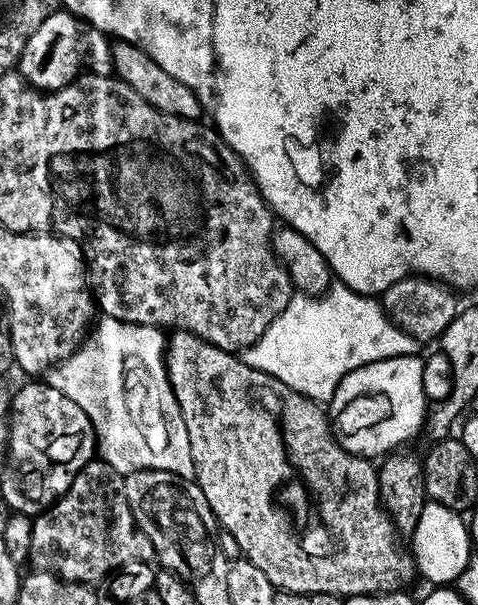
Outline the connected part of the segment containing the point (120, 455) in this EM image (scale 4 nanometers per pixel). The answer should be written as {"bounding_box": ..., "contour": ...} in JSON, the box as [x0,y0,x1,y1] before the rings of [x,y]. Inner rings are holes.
{"bounding_box":[56,316,195,478],"contour":[[[100,316],[94,322],[85,343],[80,345],[67,360],[59,362],[63,369],[56,365],[59,373],[63,373],[63,381],[59,381],[57,391],[61,391],[69,399],[73,399],[73,403],[77,403],[77,407],[81,407],[81,411],[85,411],[85,415],[91,420],[91,426],[95,429],[98,456],[121,475],[136,473],[142,469],[160,469],[169,471],[173,475],[194,478],[195,468],[193,467],[193,455],[189,451],[189,435],[185,431],[185,419],[181,419],[181,411],[177,407],[177,399],[173,395],[169,379],[166,377],[165,383],[159,383],[159,385],[165,385],[165,397],[145,395],[145,391],[149,391],[145,379],[141,379],[141,381],[129,379],[125,389],[123,389],[123,383],[119,383],[119,387],[115,387],[115,381],[110,379],[113,377],[111,363],[119,361],[119,353],[147,353],[147,357],[149,357],[147,361],[149,361],[151,369],[155,371],[157,365],[151,363],[151,359],[153,359],[151,353],[165,353],[165,333],[164,337],[163,333],[162,328],[154,325],[134,325],[121,319]],[[67,373],[71,373],[71,381],[67,381]],[[145,401],[169,401],[169,403],[165,403],[167,407],[163,407],[165,411],[169,411],[167,417],[171,417],[169,419],[171,423],[167,423],[169,435],[171,435],[171,449],[169,449],[167,461],[149,457],[147,447],[143,451],[141,433],[145,431],[145,419],[141,417],[141,407]]]}

